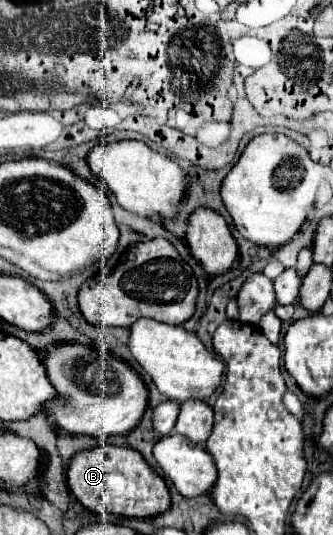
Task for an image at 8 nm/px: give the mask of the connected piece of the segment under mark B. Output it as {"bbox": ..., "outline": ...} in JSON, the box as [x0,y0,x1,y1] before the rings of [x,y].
{"bbox":[66,445,170,517],"outline":[[[100,445],[72,455],[66,469],[66,483],[76,499],[90,511],[108,511],[122,517],[156,517],[170,507],[170,493],[144,457],[130,447]]]}

